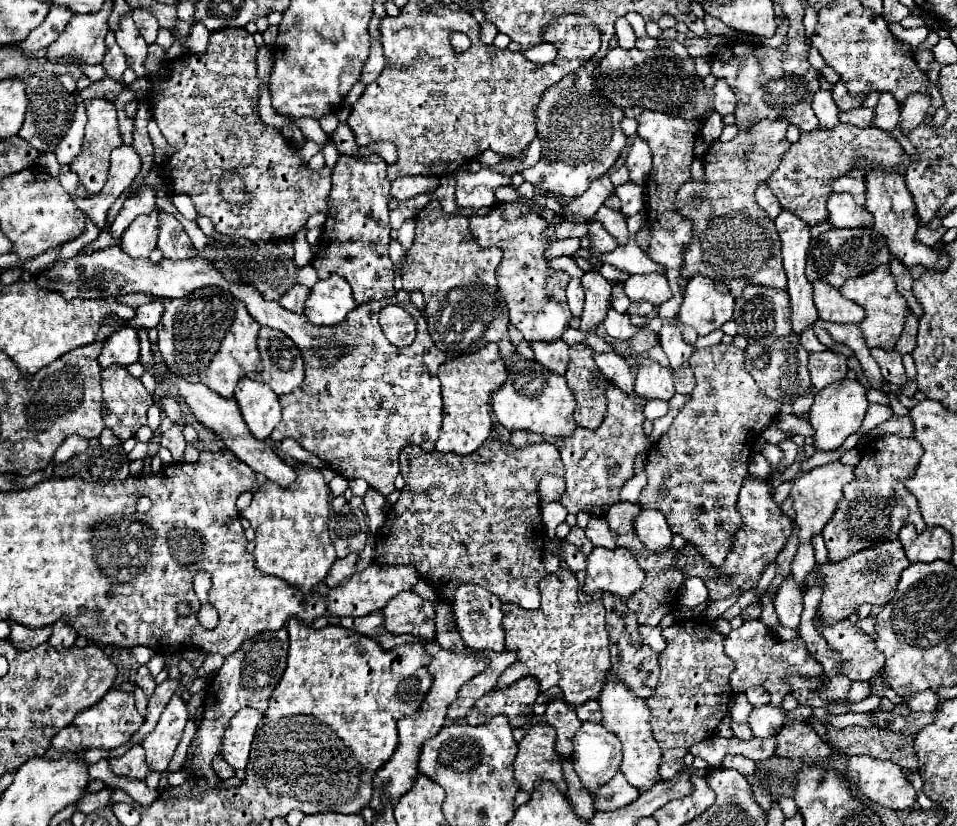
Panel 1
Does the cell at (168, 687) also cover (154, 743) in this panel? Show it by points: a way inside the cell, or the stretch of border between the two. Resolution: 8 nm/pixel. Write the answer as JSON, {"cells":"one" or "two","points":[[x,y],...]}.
{"cells":"two","points":[[140,744],[142,739],[152,733],[154,727],[156,727],[160,715],[170,702],[170,699],[180,691]]}

